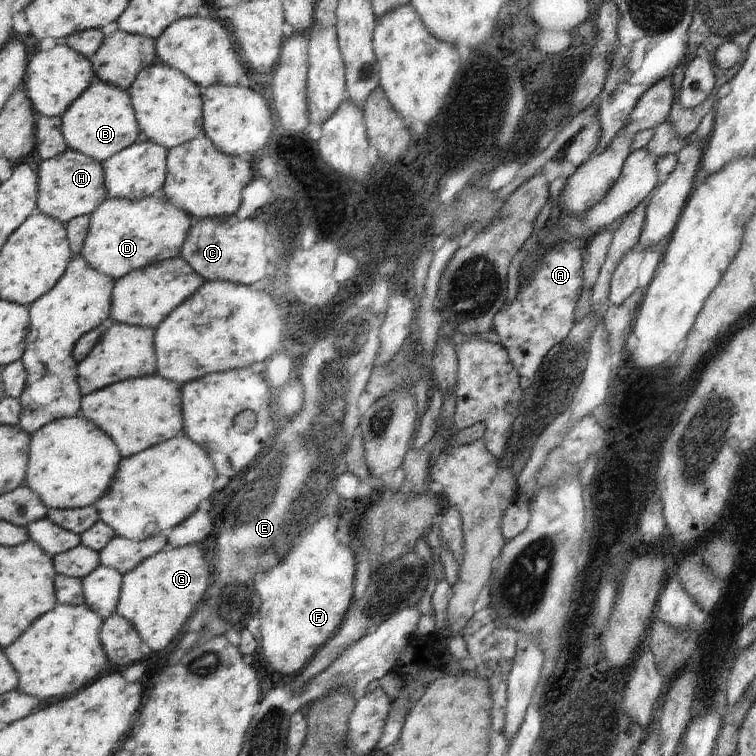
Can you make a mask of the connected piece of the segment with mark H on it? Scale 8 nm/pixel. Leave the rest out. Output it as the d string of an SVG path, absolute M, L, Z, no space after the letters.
M69 148L55 158L42 161L38 171L41 180L41 208L38 208L38 212L45 213L67 226L70 247L75 255L80 255L91 228L91 215L109 197L104 163L77 149Z

